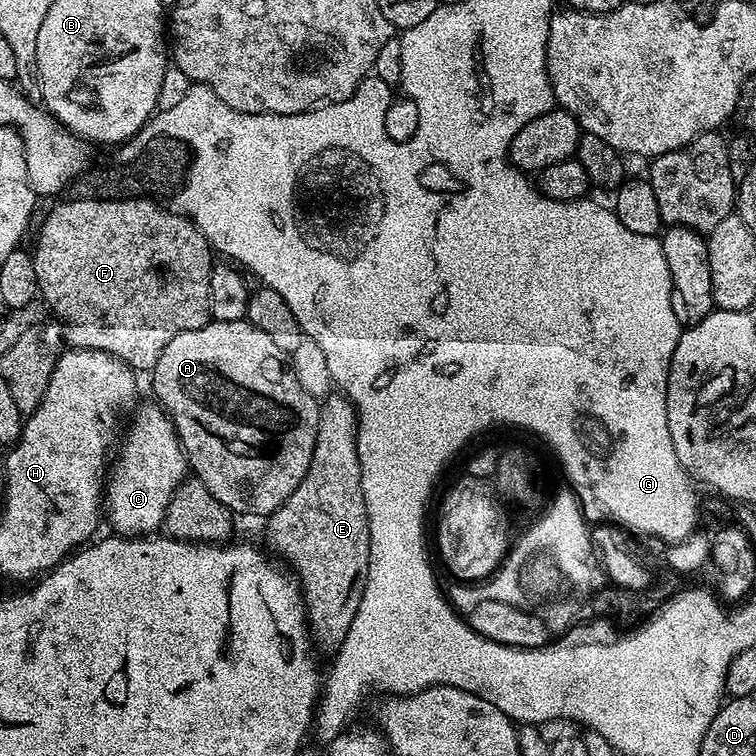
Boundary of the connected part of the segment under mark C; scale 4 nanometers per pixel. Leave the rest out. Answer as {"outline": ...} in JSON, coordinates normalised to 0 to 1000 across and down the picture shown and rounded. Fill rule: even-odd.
{"outline":[[[205,532],[188,536],[175,550],[148,631],[140,635],[140,688],[148,692],[147,702],[171,712],[205,705],[216,694],[233,644],[243,639],[249,623],[228,554]]]}

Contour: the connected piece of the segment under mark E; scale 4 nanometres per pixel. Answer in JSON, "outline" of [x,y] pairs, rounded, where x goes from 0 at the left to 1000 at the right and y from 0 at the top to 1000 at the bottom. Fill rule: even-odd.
{"outline":[[[454,521],[434,524],[422,530],[423,546],[421,548],[421,574],[415,585],[415,606],[410,606],[410,622],[405,622],[405,632],[378,659],[378,664],[368,676],[353,684],[354,720],[370,735],[377,735],[386,745],[385,755],[390,761],[402,757],[407,762],[407,772],[413,772],[413,783],[460,783],[455,788],[455,825],[464,828],[460,815],[468,812],[476,800],[476,782],[471,772],[460,772],[466,762],[487,762],[487,745],[489,743],[489,696],[484,680],[484,664],[479,653],[479,622],[474,606],[471,589],[471,537]]]}

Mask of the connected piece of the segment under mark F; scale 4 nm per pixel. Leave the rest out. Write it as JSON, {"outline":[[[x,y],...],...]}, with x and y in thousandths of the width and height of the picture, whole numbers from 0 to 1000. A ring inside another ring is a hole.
{"outline":[[[108,262],[111,265],[90,265],[79,270],[58,291],[53,308],[48,312],[48,329],[41,329],[42,352],[48,364],[48,385],[52,396],[63,401],[63,407],[79,422],[85,433],[85,450],[95,463],[115,463],[138,466],[153,476],[169,483],[176,489],[200,489],[214,474],[214,463],[225,454],[225,447],[235,447],[246,437],[262,437],[278,422],[278,362],[283,353],[283,329],[274,315],[265,308],[255,292],[237,279],[221,280],[210,275],[201,262],[188,265],[132,265],[128,262]]]}

